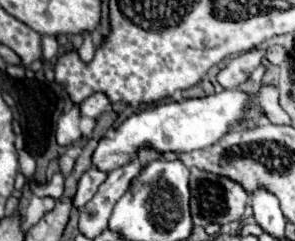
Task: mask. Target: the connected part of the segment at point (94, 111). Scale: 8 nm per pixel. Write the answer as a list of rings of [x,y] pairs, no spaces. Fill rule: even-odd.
[[[97,92],[97,94],[91,94],[89,98],[85,98],[79,108],[81,108],[81,114],[83,116],[91,116],[91,118],[97,118],[107,106],[109,106],[109,96],[103,94],[103,92]]]

